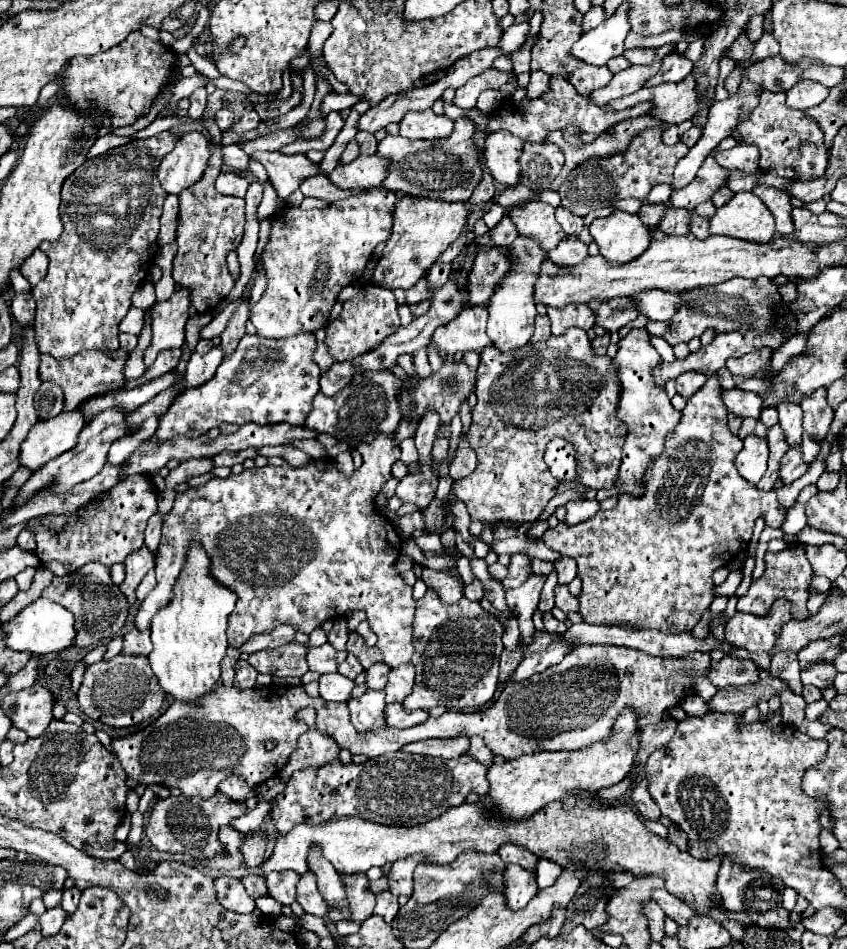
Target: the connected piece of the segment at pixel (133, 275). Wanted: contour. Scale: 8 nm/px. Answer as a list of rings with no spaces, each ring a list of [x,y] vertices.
[[[165,131],[165,133],[159,133],[155,137],[149,137],[149,139],[135,139],[131,141],[129,145],[123,147],[123,165],[111,165],[107,163],[107,157],[97,157],[93,159],[91,167],[83,165],[75,175],[71,175],[67,179],[67,183],[63,185],[63,191],[61,191],[61,219],[63,219],[63,225],[65,225],[65,231],[61,233],[61,237],[57,241],[43,241],[39,245],[39,249],[49,257],[49,273],[43,281],[39,281],[35,287],[33,287],[33,297],[37,301],[37,319],[35,319],[35,343],[39,347],[39,351],[43,353],[49,353],[53,355],[55,359],[63,359],[63,357],[71,357],[71,355],[77,355],[79,351],[85,351],[85,349],[99,349],[99,351],[115,351],[119,349],[119,341],[117,341],[117,335],[119,335],[119,323],[121,319],[127,315],[129,307],[131,307],[131,295],[133,291],[143,283],[143,279],[147,277],[147,271],[151,269],[153,265],[153,259],[155,259],[155,251],[157,251],[157,235],[159,235],[159,217],[161,217],[161,207],[163,207],[163,199],[167,197],[167,193],[163,191],[155,171],[161,163],[161,159],[165,157],[165,153],[169,153],[169,145],[171,149],[175,147],[175,141],[177,141],[177,135],[173,135],[171,131]]]

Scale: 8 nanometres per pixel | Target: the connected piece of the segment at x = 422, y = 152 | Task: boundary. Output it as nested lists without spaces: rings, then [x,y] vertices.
[[[459,117],[455,129],[447,139],[435,141],[411,141],[401,135],[387,135],[379,147],[379,155],[391,157],[391,173],[387,175],[383,187],[393,191],[403,191],[411,197],[427,197],[439,201],[469,201],[471,193],[483,179],[483,163],[479,149],[473,141],[477,127],[469,117]]]

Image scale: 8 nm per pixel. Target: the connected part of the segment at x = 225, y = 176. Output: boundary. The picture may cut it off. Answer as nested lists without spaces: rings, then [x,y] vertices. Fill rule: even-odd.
[[[225,171],[217,177],[217,189],[225,195],[235,195],[235,197],[245,197],[249,187],[249,181],[233,171]]]

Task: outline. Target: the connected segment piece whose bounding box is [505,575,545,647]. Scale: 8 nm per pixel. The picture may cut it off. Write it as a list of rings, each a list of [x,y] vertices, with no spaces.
[[[531,575],[531,579],[527,583],[523,583],[521,587],[505,591],[507,607],[513,611],[513,615],[519,621],[519,631],[521,631],[519,645],[521,647],[529,647],[533,643],[533,633],[535,633],[533,613],[537,609],[543,583],[545,583],[545,577]]]

